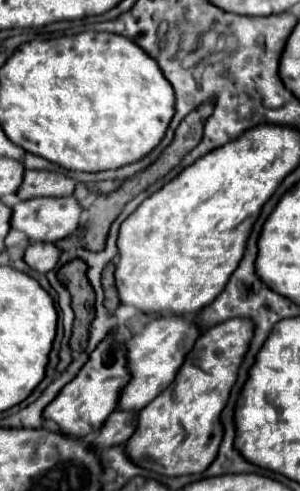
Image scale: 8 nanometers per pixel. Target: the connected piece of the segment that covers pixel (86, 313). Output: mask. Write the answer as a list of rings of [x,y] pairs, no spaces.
[[[73,260],[65,264],[57,272],[57,278],[61,278],[65,288],[71,292],[71,306],[75,310],[75,322],[73,322],[69,348],[71,352],[83,352],[83,348],[87,346],[87,328],[95,316],[95,306],[93,306],[95,292],[85,276],[85,262]]]

